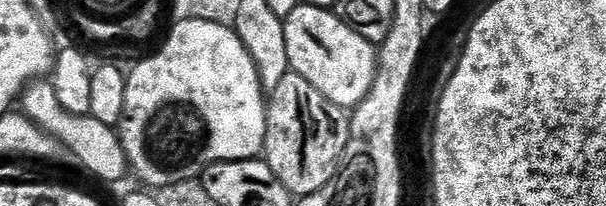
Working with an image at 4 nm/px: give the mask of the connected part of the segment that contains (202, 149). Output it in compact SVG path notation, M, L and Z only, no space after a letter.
M181 20L172 25L171 35L163 42L163 47L156 52L152 58L147 58L144 62L136 64L127 74L127 87L125 88L125 110L121 112L121 120L117 127L119 143L123 146L123 151L127 157L127 164L132 175L136 174L147 186L162 188L190 182L198 179L205 168L209 168L218 162L236 162L237 160L249 160L259 158L263 153L265 144L265 132L267 131L267 104L265 101L265 91L261 80L257 76L257 68L253 64L253 56L241 44L237 32L230 26L213 24L209 20Z

